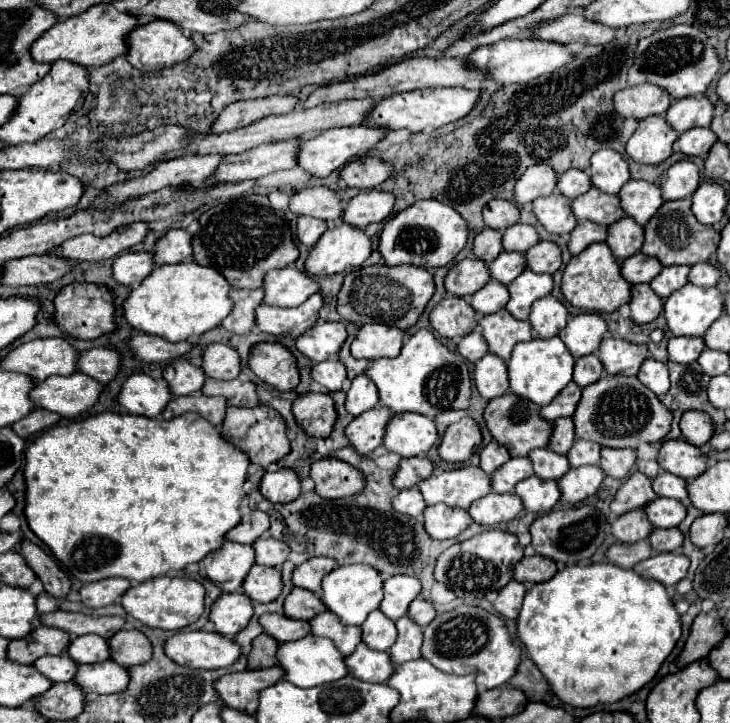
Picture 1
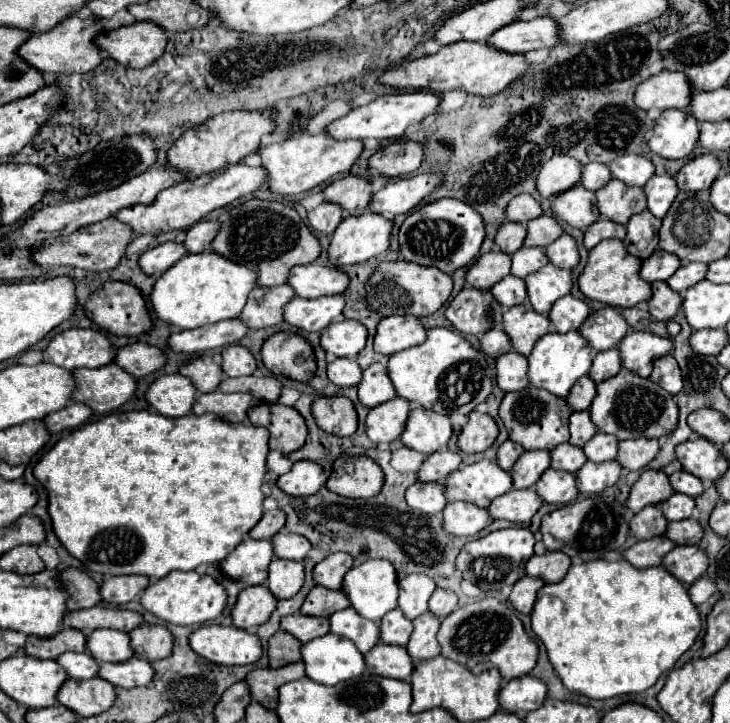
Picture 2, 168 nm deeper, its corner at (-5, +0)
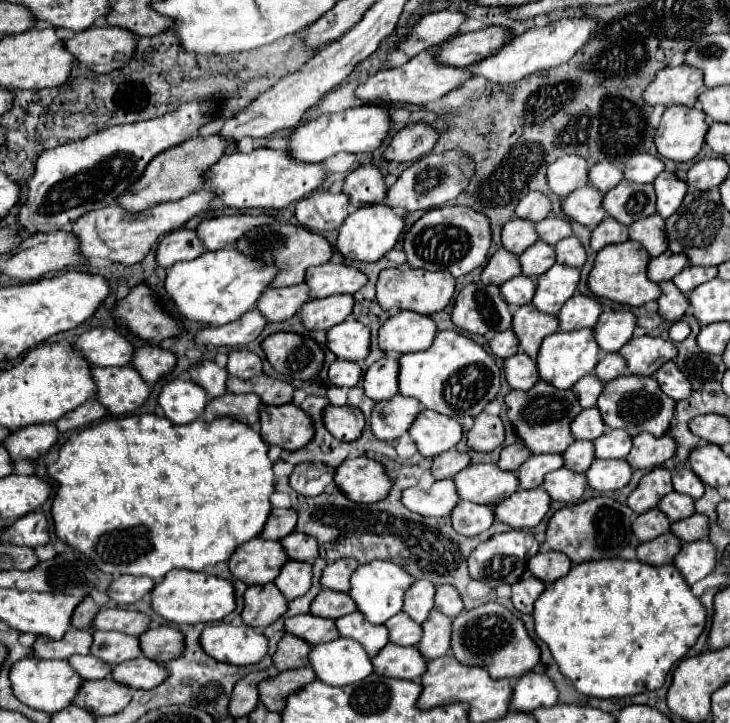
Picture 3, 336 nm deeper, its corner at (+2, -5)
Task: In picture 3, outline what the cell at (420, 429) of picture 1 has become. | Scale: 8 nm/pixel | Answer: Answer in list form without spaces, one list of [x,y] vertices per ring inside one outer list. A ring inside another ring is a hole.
[[[421,411],[415,417],[409,435],[423,457],[435,457],[453,449],[459,443],[461,425],[447,415],[435,411]]]

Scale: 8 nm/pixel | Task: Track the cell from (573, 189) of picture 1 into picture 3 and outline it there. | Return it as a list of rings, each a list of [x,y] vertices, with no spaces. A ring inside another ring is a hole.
[[[603,161],[603,163],[595,163],[591,169],[589,169],[589,183],[599,189],[601,193],[607,193],[609,189],[613,189],[619,181],[623,179],[623,171],[621,167],[609,163],[609,161]]]

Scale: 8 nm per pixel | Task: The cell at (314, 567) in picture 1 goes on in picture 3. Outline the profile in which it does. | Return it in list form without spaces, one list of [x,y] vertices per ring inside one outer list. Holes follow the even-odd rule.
[[[339,559],[335,563],[329,563],[323,569],[323,575],[319,579],[321,587],[331,589],[331,591],[349,591],[349,577],[351,573],[357,569],[357,561],[355,559]]]

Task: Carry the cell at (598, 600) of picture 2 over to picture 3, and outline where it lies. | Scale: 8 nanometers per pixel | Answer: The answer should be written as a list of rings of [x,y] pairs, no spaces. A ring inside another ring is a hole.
[[[601,559],[575,565],[565,577],[549,583],[533,609],[535,633],[549,647],[559,671],[589,697],[629,697],[659,689],[669,669],[687,655],[705,627],[707,613],[673,565],[645,565],[641,561]]]

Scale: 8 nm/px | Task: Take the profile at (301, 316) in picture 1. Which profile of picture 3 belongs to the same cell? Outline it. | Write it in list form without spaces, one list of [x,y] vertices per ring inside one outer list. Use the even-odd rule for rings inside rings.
[[[333,295],[325,299],[307,301],[299,311],[299,319],[307,331],[331,329],[333,325],[345,321],[351,315],[353,297],[351,295]]]

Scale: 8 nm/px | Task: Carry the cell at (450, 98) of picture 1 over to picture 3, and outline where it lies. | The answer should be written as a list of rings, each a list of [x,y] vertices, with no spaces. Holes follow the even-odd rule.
[[[359,105],[355,109],[347,109],[341,113],[327,113],[319,115],[317,119],[301,125],[295,129],[291,135],[291,145],[289,153],[297,161],[307,161],[307,163],[321,163],[327,157],[347,151],[347,153],[369,153],[375,151],[381,141],[387,137],[391,129],[391,113],[395,107],[385,107],[385,105]]]

